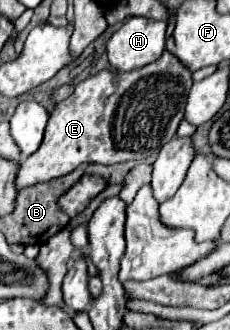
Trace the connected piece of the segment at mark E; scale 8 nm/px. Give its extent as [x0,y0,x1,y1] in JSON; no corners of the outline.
[16,51,192,189]

